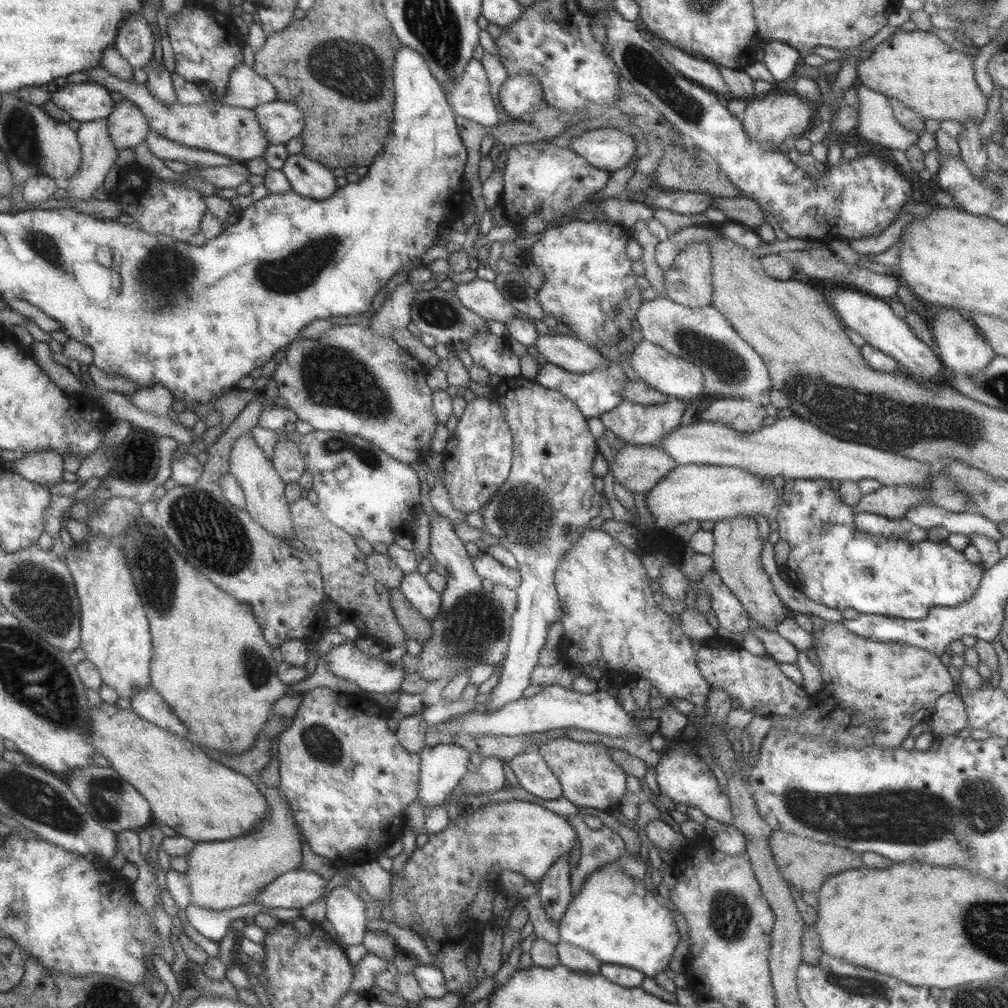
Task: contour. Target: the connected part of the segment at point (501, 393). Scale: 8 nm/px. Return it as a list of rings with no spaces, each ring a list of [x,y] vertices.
[[[523,376],[502,378],[501,382],[498,384],[497,388],[492,388],[493,391],[497,391],[497,402],[501,407],[501,412],[505,422],[508,424],[509,430],[512,434],[512,459],[509,474],[507,478],[503,481],[503,484],[494,492],[492,497],[486,500],[486,503],[479,510],[481,515],[481,520],[483,521],[482,530],[485,533],[496,535],[499,539],[499,545],[501,545],[505,550],[508,550],[517,561],[517,569],[520,572],[520,585],[516,589],[517,594],[517,604],[515,611],[510,616],[510,636],[508,638],[508,646],[506,658],[502,661],[503,666],[501,666],[500,675],[496,685],[492,688],[490,692],[489,704],[487,703],[486,710],[488,712],[495,712],[500,708],[503,708],[507,703],[513,702],[521,697],[523,690],[527,688],[530,684],[530,674],[533,668],[538,664],[537,660],[539,658],[539,650],[543,647],[549,626],[553,622],[560,622],[561,620],[561,603],[559,603],[559,598],[556,594],[555,584],[553,582],[554,572],[557,568],[561,559],[565,556],[565,553],[578,541],[578,537],[581,533],[589,527],[589,520],[594,516],[599,516],[601,512],[601,498],[603,492],[597,492],[593,487],[593,469],[592,462],[594,455],[598,452],[596,447],[596,439],[591,435],[589,429],[587,428],[587,419],[579,412],[576,404],[573,404],[566,396],[561,395],[561,392],[551,390],[549,388],[544,388],[539,384],[536,384],[534,380],[523,378]]]

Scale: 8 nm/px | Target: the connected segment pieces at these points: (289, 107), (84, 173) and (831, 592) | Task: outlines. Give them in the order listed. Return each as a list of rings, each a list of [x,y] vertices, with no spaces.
[[[275,100],[257,105],[252,110],[269,145],[286,145],[303,130],[302,113],[292,103]]]
[[[106,118],[79,123],[76,140],[80,147],[81,165],[79,165],[77,173],[75,173],[73,177],[69,177],[69,179],[62,184],[68,194],[65,198],[87,200],[87,198],[91,197],[91,193],[103,184],[105,175],[109,172],[109,168],[113,166],[113,163],[115,163],[118,148],[115,148],[115,144],[109,140]]]
[[[784,479],[782,493],[779,491],[780,503],[773,519],[779,538],[789,546],[783,571],[788,584],[813,601],[817,611],[821,606],[837,611],[849,608],[863,615],[921,620],[933,607],[959,606],[969,600],[979,586],[983,568],[969,562],[962,551],[953,549],[947,542],[932,542],[925,538],[912,543],[862,533],[855,526],[852,507],[841,500],[838,491],[832,490],[825,479]]]

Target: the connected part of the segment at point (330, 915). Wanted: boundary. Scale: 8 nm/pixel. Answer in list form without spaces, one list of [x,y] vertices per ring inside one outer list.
[[[345,886],[333,887],[326,896],[325,902],[325,916],[331,923],[335,930],[337,937],[335,940],[343,942],[345,946],[353,946],[353,944],[360,944],[362,938],[369,934],[365,929],[365,907],[363,901]]]

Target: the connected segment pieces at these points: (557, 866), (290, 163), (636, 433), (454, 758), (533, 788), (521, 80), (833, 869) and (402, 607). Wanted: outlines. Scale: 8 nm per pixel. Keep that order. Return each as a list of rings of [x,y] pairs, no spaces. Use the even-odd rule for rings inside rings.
[[[565,853],[559,857],[559,860],[555,860],[540,878],[540,887],[537,891],[541,906],[545,914],[556,923],[572,899],[569,891],[569,874],[569,855]]]
[[[300,153],[287,156],[281,173],[289,181],[292,192],[315,201],[323,200],[337,190],[332,170]]]
[[[671,396],[663,404],[637,404],[622,400],[615,408],[600,414],[598,418],[605,430],[613,432],[618,439],[624,440],[625,443],[659,448],[662,438],[680,426],[680,418],[686,406],[686,401]]]
[[[428,741],[420,749],[420,773],[418,778],[418,802],[423,810],[443,804],[453,788],[457,786],[462,777],[468,772],[465,764],[469,762],[470,753],[463,747],[453,743]]]
[[[525,750],[507,761],[517,782],[529,794],[545,801],[562,796],[558,778],[549,770],[547,763],[536,750]]]
[[[530,74],[507,76],[497,92],[501,108],[514,121],[547,106],[539,81]]]
[[[772,831],[768,838],[768,845],[772,852],[772,858],[780,875],[785,882],[789,882],[799,893],[807,891],[817,894],[821,883],[833,873],[859,868],[861,853],[843,847],[821,843],[807,837],[800,837],[783,831]]]
[[[387,589],[391,599],[391,609],[395,615],[395,621],[401,626],[407,638],[415,639],[418,644],[425,644],[431,636],[431,624],[425,620],[411,604],[405,600],[399,590]]]

